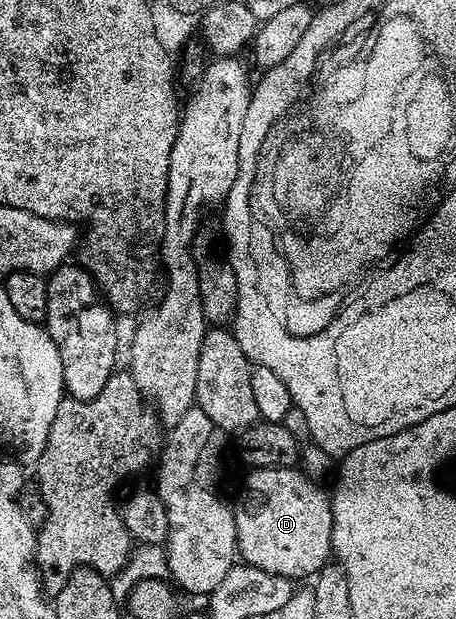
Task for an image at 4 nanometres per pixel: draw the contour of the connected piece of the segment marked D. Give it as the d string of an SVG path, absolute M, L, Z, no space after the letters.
M260 465L243 479L239 500L233 503L235 509L235 542L242 562L265 570L269 574L284 575L292 581L303 579L306 575L315 577L329 563L333 552L333 513L331 497L322 491L307 475L302 475L295 467L269 467Z

